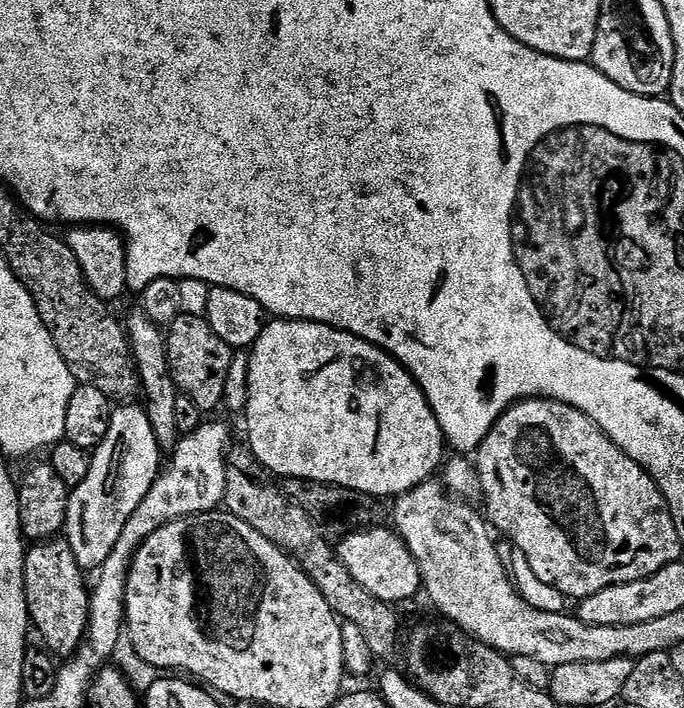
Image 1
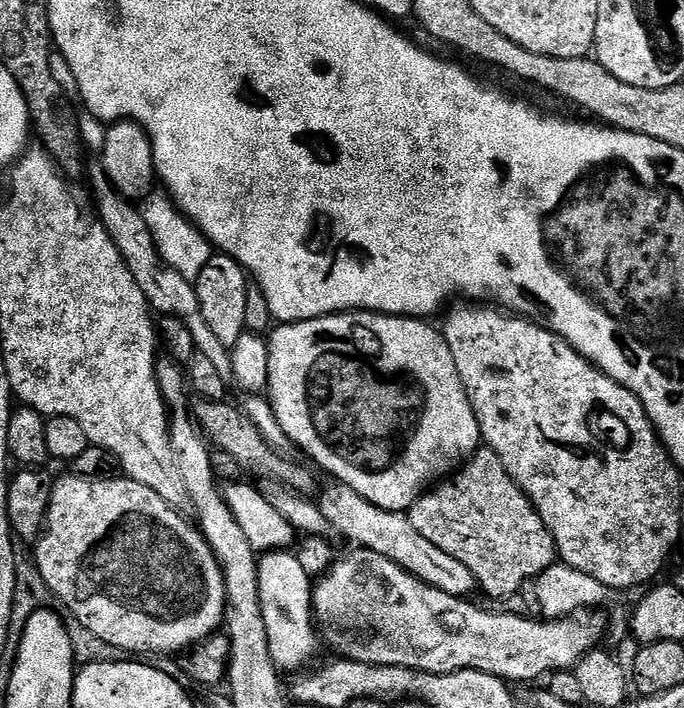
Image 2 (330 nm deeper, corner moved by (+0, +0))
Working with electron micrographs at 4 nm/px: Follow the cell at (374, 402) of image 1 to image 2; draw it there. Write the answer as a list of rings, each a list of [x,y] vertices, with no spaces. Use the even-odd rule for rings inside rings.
[[[337,312],[335,316],[323,316],[317,320],[303,320],[300,324],[280,324],[279,326],[273,327],[270,335],[267,337],[268,349],[270,350],[270,378],[268,379],[266,396],[272,402],[272,409],[278,418],[278,426],[282,426],[282,430],[286,430],[286,434],[292,439],[292,443],[297,449],[301,448],[322,471],[329,472],[332,475],[331,479],[333,481],[350,486],[361,498],[369,500],[374,506],[378,506],[387,512],[407,513],[412,505],[429,491],[430,486],[443,481],[445,478],[451,477],[461,465],[475,455],[477,449],[482,444],[478,418],[474,414],[474,410],[470,406],[470,398],[462,386],[462,378],[458,374],[458,366],[454,366],[454,354],[450,354],[450,346],[445,342],[443,335],[437,329],[435,332],[428,324],[431,323],[425,322],[420,318],[413,318],[411,316],[386,316],[383,312]]]

